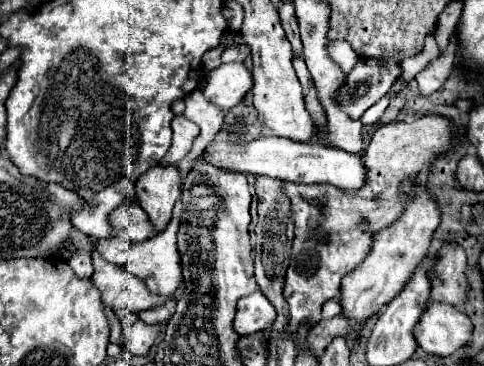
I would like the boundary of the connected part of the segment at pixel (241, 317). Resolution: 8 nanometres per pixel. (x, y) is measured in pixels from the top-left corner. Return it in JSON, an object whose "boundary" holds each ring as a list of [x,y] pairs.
{"boundary":[[[257,290],[237,302],[237,316],[233,328],[241,332],[241,336],[249,336],[253,332],[267,332],[275,320],[277,314],[273,304]]]}

